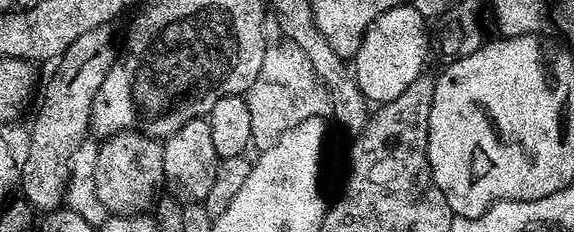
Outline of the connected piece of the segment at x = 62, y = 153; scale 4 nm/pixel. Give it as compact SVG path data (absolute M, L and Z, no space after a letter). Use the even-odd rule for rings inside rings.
M108 26L95 28L72 42L58 58L57 68L44 88L44 101L28 136L28 157L22 160L22 196L37 213L54 212L65 203L72 159L90 132L92 99L118 55L118 48L112 45L112 30Z

